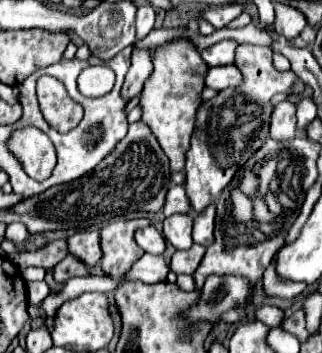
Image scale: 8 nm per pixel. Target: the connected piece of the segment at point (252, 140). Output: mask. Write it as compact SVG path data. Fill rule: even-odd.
M238 45L234 65L242 71L244 81L236 89L224 89L214 99L204 101L200 105L196 129L192 135L192 147L186 153L184 189L196 213L216 203L216 199L220 197L222 189L230 183L234 173L252 157L252 153L268 137L272 95L288 93L292 87L294 93L302 93L304 89L304 83L292 71L278 71L272 65L270 47ZM264 123L266 123L266 135L264 135Z

